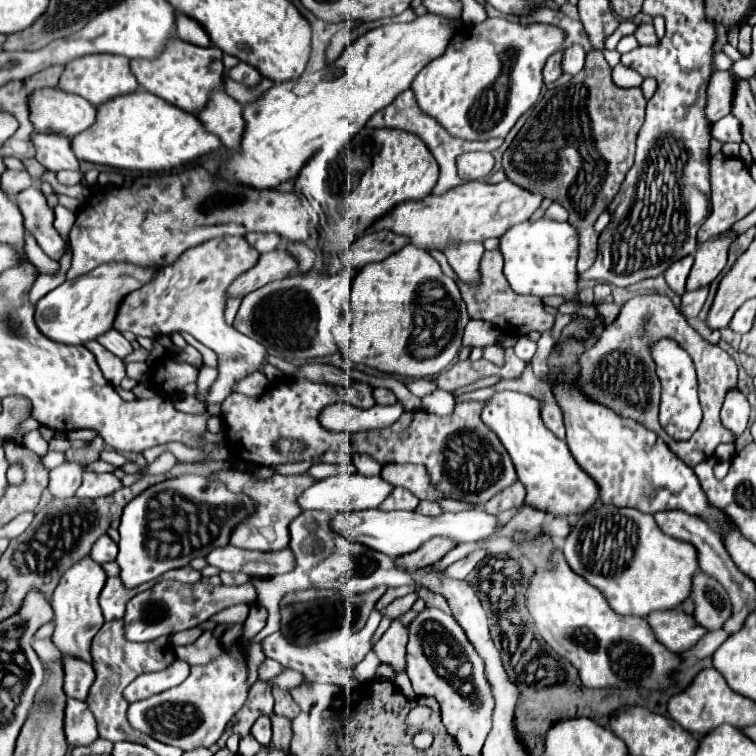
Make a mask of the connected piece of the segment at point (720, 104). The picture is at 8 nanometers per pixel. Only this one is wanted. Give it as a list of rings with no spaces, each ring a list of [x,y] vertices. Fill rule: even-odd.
[[[714,71],[708,87],[708,105],[706,115],[712,123],[726,117],[732,111],[734,85],[738,85],[738,75],[732,71]]]

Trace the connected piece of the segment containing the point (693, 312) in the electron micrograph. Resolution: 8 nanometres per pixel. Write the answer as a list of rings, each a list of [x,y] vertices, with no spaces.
[[[708,285],[706,287],[700,287],[696,291],[688,291],[682,301],[680,301],[680,307],[682,307],[682,315],[692,319],[692,317],[698,317],[698,313],[702,311],[704,303],[706,303],[706,297],[708,297]]]

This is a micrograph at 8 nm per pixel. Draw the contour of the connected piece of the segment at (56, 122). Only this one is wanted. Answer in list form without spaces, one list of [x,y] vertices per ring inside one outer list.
[[[44,87],[30,97],[30,121],[38,133],[74,137],[92,127],[96,121],[96,107],[78,95]]]

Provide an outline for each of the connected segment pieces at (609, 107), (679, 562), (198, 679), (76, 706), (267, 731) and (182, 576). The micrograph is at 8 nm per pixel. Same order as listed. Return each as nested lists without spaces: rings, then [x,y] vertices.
[[[590,51],[586,57],[584,69],[574,75],[566,85],[554,87],[554,95],[544,93],[544,97],[534,105],[528,115],[524,127],[518,131],[518,137],[506,149],[502,167],[506,177],[520,187],[526,187],[534,193],[542,193],[552,201],[558,201],[568,213],[568,223],[580,229],[580,257],[578,257],[578,273],[592,267],[598,255],[598,233],[594,233],[592,225],[602,211],[610,205],[614,195],[618,193],[626,171],[634,163],[636,135],[644,123],[646,99],[640,87],[620,89],[612,81],[612,67],[606,63],[600,51]]]
[[[598,503],[590,511],[580,515],[570,535],[566,537],[562,551],[572,571],[582,575],[596,589],[600,589],[618,615],[648,617],[652,611],[680,607],[680,603],[690,595],[692,575],[698,571],[698,555],[690,543],[678,541],[662,533],[652,515],[646,515],[638,509],[624,509],[614,505]]]
[[[224,645],[222,657],[208,665],[192,667],[188,679],[178,687],[128,705],[126,717],[130,727],[138,729],[140,733],[146,733],[160,743],[192,751],[198,747],[214,745],[224,733],[226,723],[246,703],[246,699],[246,667],[240,665],[234,645]]]
[[[68,699],[64,731],[66,731],[66,739],[72,747],[90,745],[98,739],[94,717],[92,717],[92,713],[84,701]]]
[[[258,717],[256,723],[252,725],[252,737],[260,743],[260,745],[268,745],[272,739],[272,725],[270,725],[270,717]]]
[[[190,565],[188,567],[180,567],[180,569],[172,569],[168,571],[162,579],[176,579],[176,581],[184,581],[184,583],[194,583],[194,581],[200,581],[200,571],[192,569]]]

